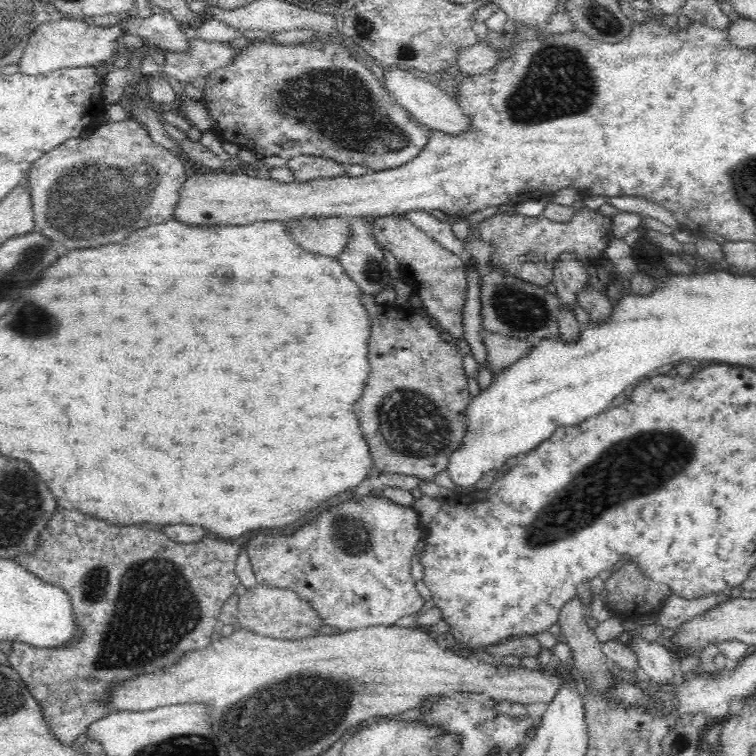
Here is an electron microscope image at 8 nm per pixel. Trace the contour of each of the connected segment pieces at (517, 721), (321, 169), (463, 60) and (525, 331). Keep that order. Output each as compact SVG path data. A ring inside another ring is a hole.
M506 714L490 716L488 732L490 740L494 740L494 744L498 745L499 752L507 755L519 744L528 742L528 730L534 723L536 722L529 715L522 718L510 718Z
M305 154L288 159L287 166L291 168L292 175L297 182L345 176L350 167L330 158Z
M483 40L476 42L474 46L460 48L456 56L456 64L462 73L469 75L482 74L492 68L496 68L502 62L502 53L493 50Z
M459 220L451 223L456 239L464 245L466 258L473 260L473 266L481 276L480 300L482 303L482 323L485 332L512 336L525 341L540 341L542 338L553 338L559 334L558 316L561 312L561 301L544 287L534 285L508 273L498 273L490 265L490 256L497 252L494 244L488 244L481 239L480 231L474 232L469 220ZM470 234L475 239L466 240Z

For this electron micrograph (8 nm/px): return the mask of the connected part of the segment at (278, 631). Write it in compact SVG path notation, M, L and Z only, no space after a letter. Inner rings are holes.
M257 582L254 586L247 587L245 593L239 596L238 604L237 621L241 628L262 636L298 640L316 635L316 630L324 625L309 602L302 600L297 592L285 588L272 588Z

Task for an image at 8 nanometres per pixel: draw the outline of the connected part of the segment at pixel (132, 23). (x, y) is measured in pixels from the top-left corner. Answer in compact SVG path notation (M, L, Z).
M168 11L152 14L145 19L127 17L120 24L126 34L145 38L146 42L161 51L188 52L190 41L184 33L184 26Z

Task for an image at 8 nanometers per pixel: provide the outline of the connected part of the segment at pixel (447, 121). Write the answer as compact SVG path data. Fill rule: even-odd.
M400 66L384 67L385 87L400 103L411 118L427 130L441 130L446 134L462 134L470 128L470 117L462 113L460 103L455 96L450 97L440 87L426 81L422 75L412 69L403 69Z

